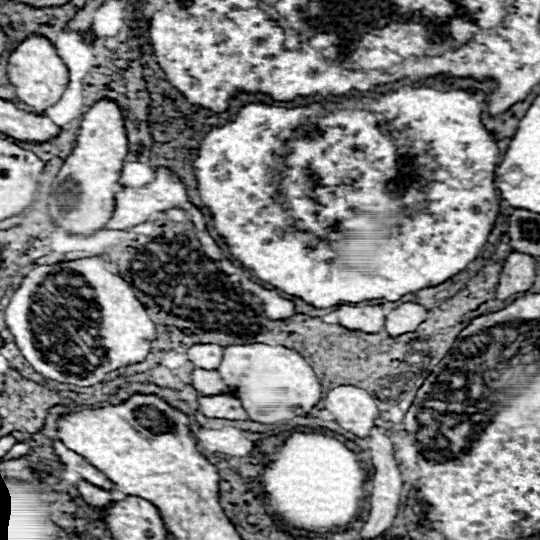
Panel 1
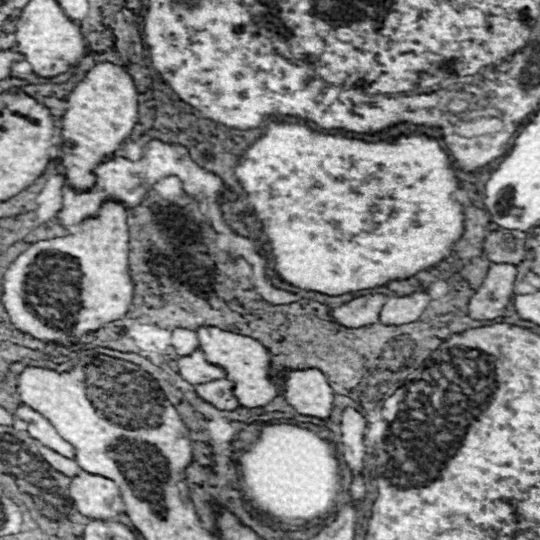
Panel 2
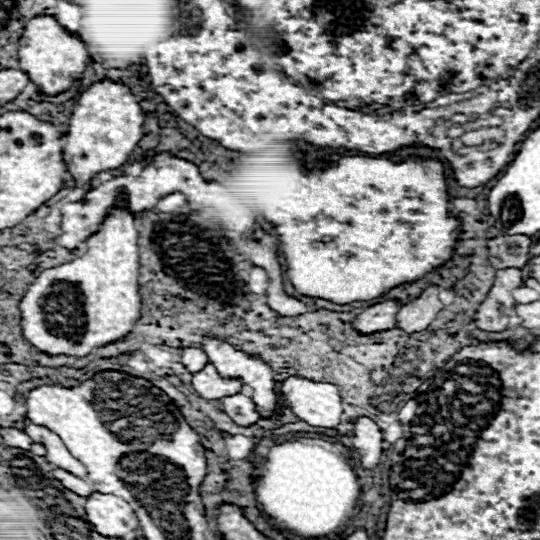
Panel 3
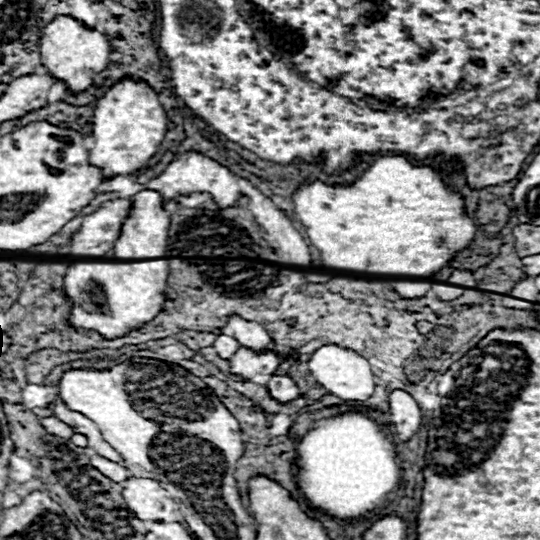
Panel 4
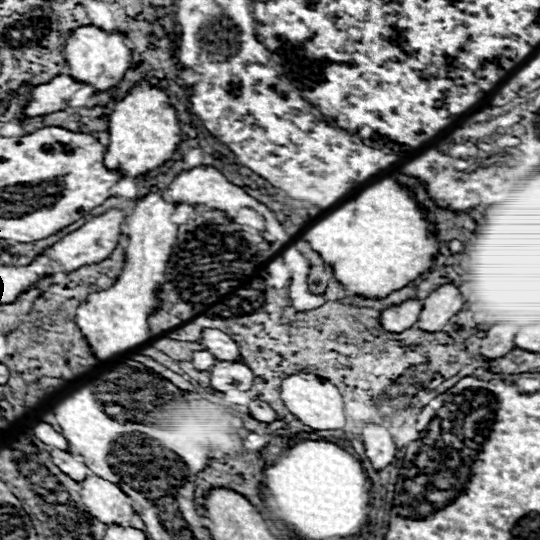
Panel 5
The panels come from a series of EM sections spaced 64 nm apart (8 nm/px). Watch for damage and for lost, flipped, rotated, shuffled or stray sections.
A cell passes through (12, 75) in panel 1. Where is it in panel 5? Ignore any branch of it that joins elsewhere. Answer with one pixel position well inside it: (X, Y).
(95, 58)

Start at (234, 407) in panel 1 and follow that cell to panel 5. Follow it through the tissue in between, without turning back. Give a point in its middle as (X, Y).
(260, 411)

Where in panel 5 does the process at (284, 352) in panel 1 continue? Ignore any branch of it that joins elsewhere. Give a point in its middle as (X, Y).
(218, 343)

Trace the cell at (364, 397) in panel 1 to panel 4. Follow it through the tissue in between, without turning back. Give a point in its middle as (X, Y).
(342, 374)

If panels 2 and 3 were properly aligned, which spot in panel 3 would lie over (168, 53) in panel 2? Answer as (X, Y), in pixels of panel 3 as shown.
(167, 74)

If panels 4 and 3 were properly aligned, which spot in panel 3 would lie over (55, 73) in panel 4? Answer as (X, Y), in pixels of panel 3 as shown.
(36, 66)

